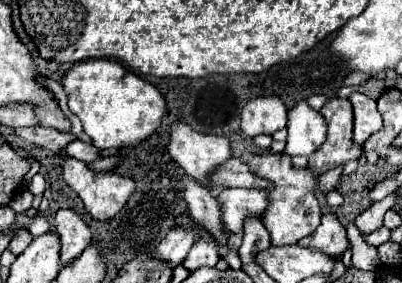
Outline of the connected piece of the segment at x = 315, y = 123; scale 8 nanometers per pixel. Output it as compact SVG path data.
M304 100L288 108L288 138L286 154L290 156L310 156L318 144L324 142L326 122L320 112L312 110Z

